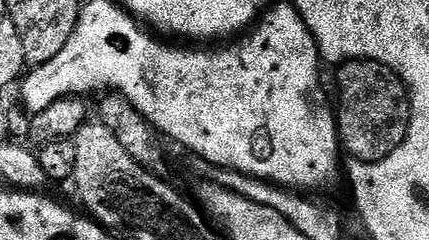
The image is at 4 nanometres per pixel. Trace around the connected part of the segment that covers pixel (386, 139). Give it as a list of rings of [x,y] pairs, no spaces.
[[[354,58],[351,62],[344,62],[338,67],[339,70],[339,106],[337,102],[337,125],[339,127],[339,140],[344,151],[351,153],[350,157],[356,162],[380,162],[389,156],[389,152],[396,150],[405,140],[405,136],[411,127],[411,99],[407,96],[407,85],[400,80],[385,64],[374,62],[368,58]]]

